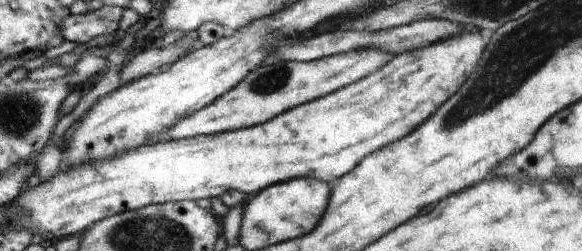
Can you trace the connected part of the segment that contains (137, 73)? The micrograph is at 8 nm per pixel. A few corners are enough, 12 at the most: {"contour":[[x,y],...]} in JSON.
{"contour":[[170,43],[138,52],[120,70],[120,86],[173,65],[190,51]]}

